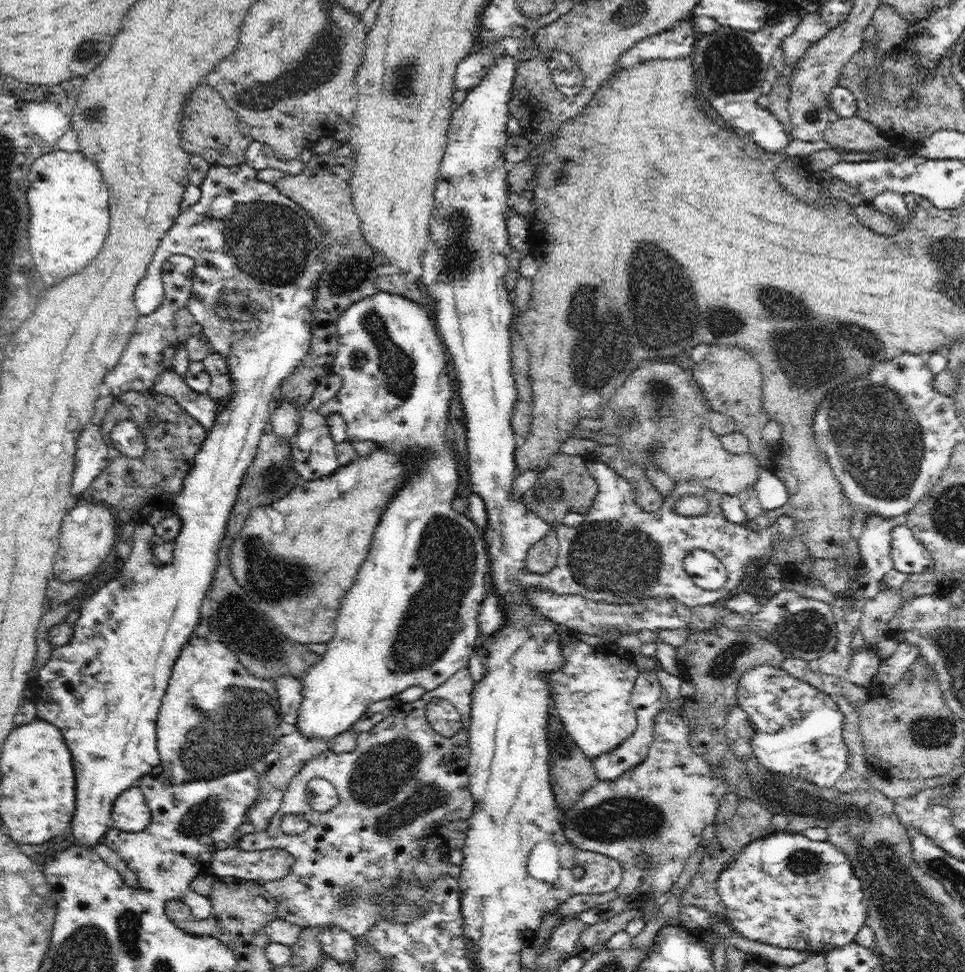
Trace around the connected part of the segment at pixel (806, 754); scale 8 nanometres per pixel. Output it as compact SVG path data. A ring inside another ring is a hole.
M768 665L755 666L747 670L736 691L738 706L747 712L753 724L750 741L753 756L766 771L790 776L792 779L804 779L819 788L831 788L848 769L848 747L842 737L844 713L838 710L836 697L812 687L810 683L790 676L781 667Z

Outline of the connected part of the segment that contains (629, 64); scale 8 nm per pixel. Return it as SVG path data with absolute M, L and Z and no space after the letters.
M691 16L677 23L674 28L637 42L630 50L620 54L618 71L631 69L644 61L682 58L693 54L696 33Z

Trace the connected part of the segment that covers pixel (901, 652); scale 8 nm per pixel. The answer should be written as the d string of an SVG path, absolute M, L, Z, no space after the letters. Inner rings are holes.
M901 642L893 655L882 660L879 671L872 682L889 687L910 668L911 664L918 658L918 647L910 643Z

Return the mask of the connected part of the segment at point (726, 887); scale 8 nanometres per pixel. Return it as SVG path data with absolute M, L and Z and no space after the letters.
M774 832L747 845L736 859L720 870L716 890L724 902L726 918L742 936L808 954L825 955L829 950L854 942L869 912L861 880L842 849L829 840L812 841L802 833Z

